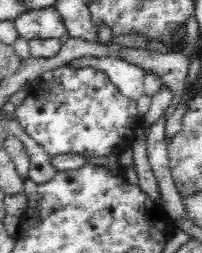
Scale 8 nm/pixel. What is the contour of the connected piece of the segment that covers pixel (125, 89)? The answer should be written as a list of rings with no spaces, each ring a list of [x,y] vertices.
[[[83,57],[72,60],[69,68],[91,67],[107,75],[107,78],[125,98],[139,101],[144,96],[145,73],[137,65],[113,57]]]

